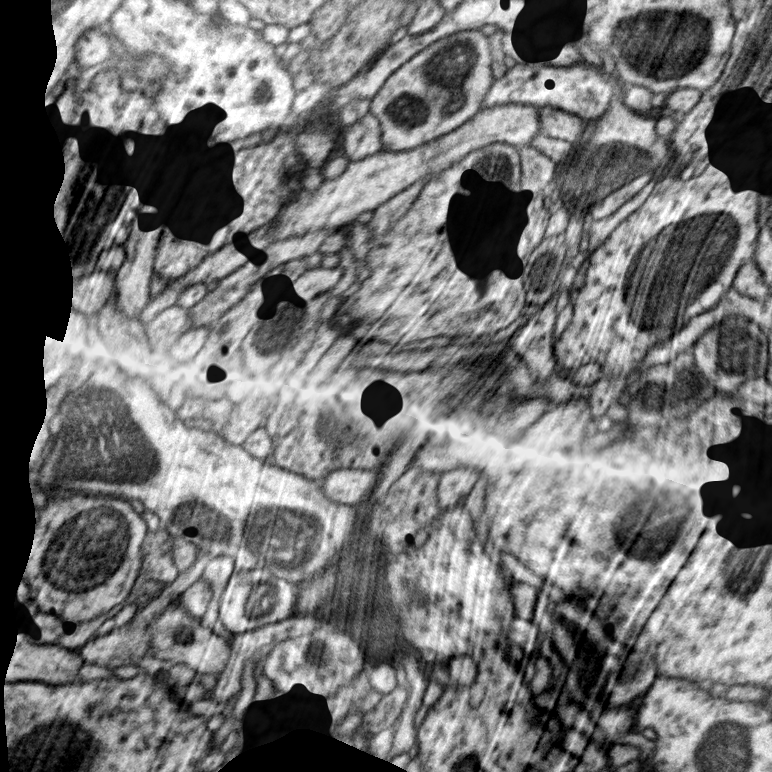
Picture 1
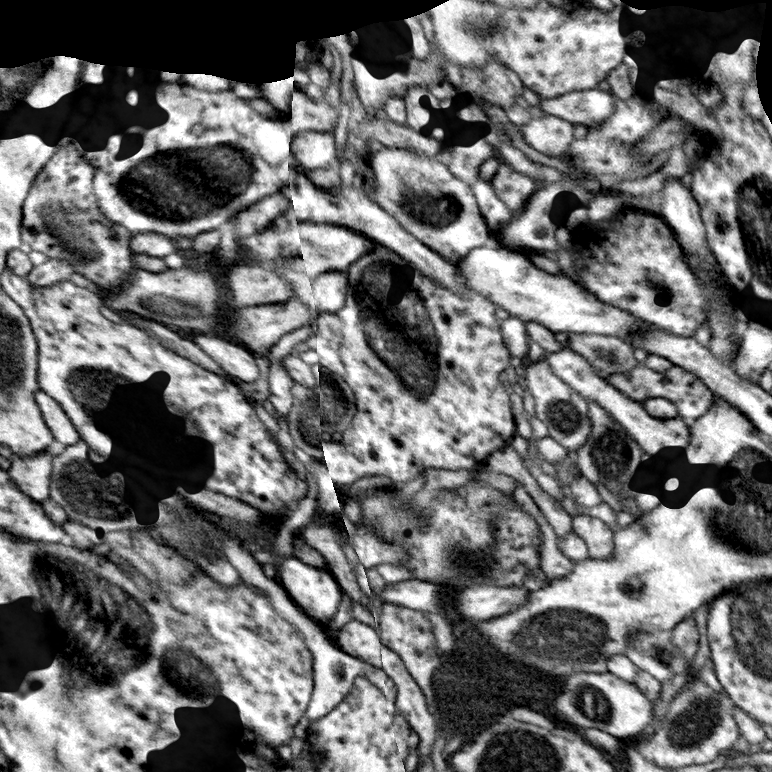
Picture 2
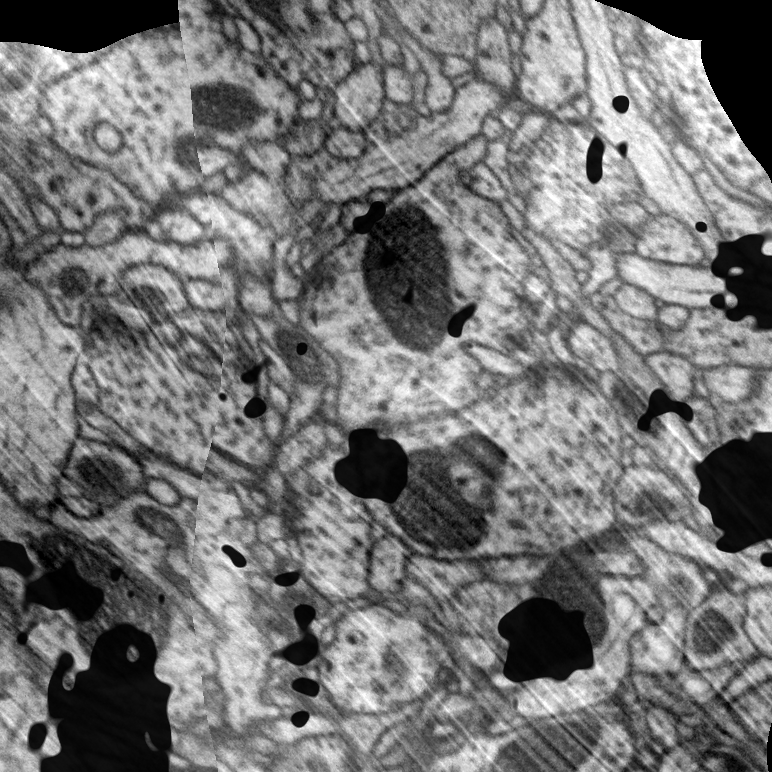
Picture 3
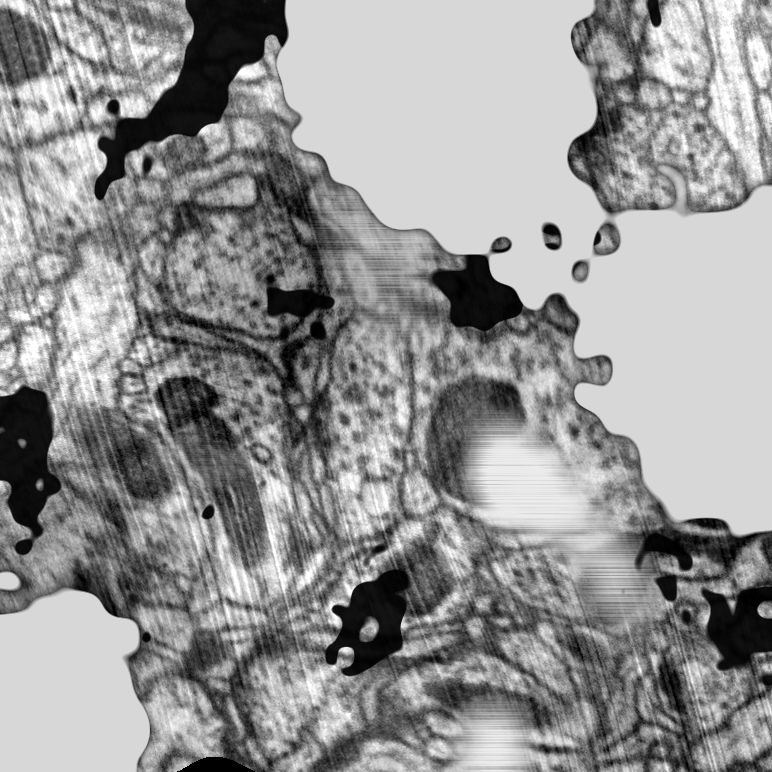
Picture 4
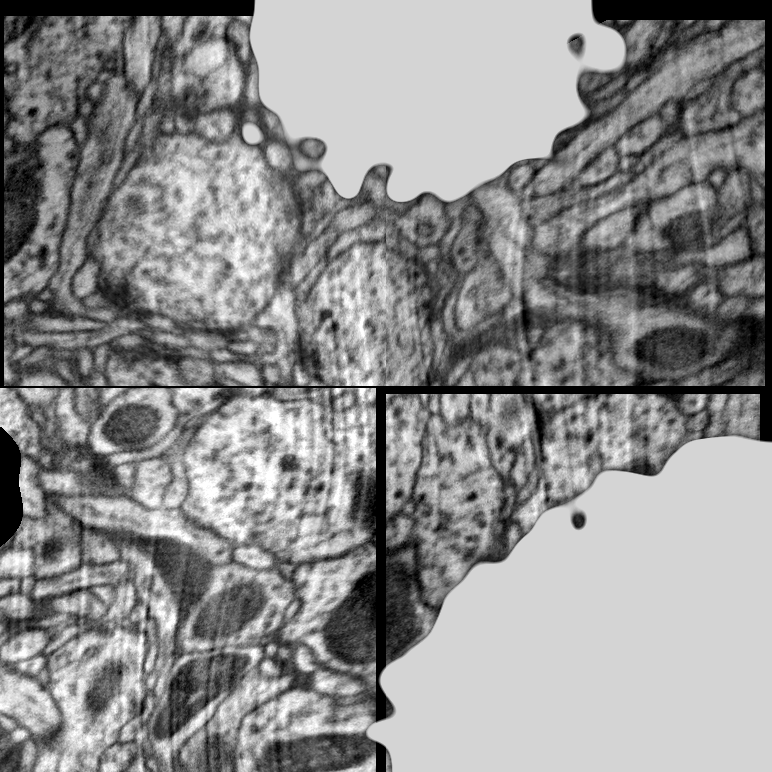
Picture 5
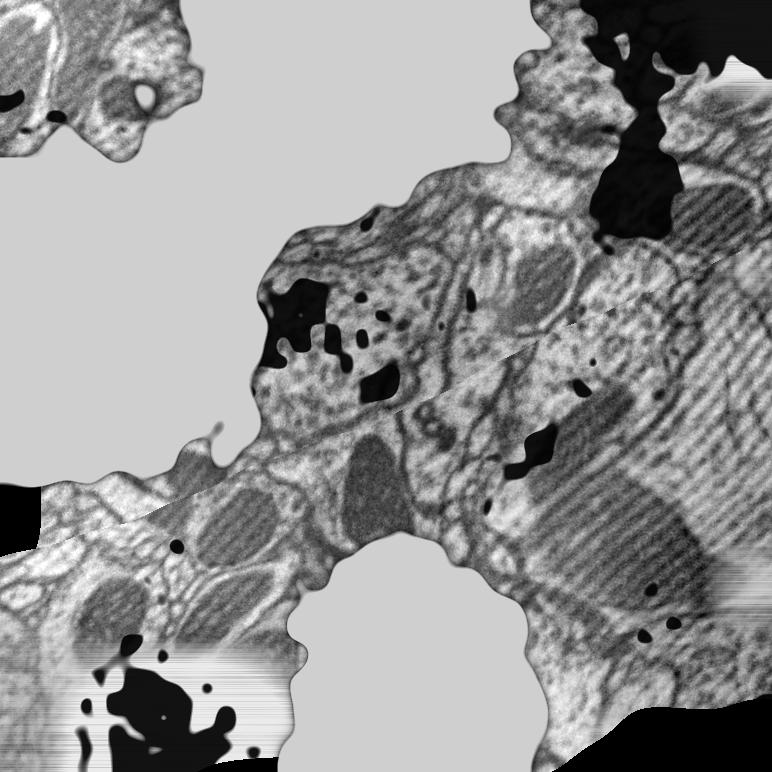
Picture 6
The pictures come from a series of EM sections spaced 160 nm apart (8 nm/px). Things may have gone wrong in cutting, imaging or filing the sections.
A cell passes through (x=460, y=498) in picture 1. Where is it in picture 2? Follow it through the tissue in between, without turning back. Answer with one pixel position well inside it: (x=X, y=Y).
(x=360, y=640)

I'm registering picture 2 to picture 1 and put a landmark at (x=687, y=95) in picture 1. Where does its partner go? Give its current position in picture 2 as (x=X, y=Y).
(x=142, y=241)

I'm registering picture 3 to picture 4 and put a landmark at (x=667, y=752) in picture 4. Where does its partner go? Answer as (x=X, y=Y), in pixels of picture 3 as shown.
(x=648, y=762)

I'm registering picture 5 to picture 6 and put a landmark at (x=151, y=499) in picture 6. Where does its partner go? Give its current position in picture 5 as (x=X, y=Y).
(x=124, y=567)

